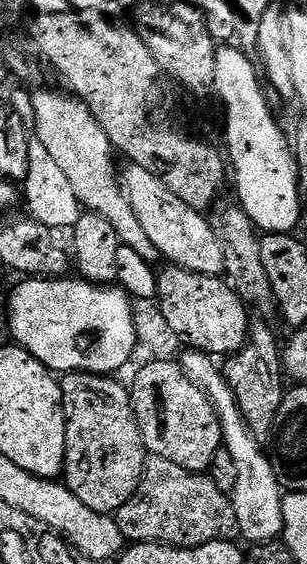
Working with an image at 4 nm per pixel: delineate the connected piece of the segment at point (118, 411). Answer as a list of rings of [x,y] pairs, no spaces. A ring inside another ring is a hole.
[[[67,372],[59,380],[61,386],[61,404],[65,408],[65,471],[63,473],[63,483],[65,487],[71,490],[71,494],[75,494],[75,498],[79,498],[79,502],[83,502],[83,506],[91,506],[91,510],[106,514],[115,514],[133,497],[135,490],[141,484],[141,476],[145,473],[145,462],[147,459],[145,443],[139,430],[139,422],[135,418],[130,389],[126,385],[124,388],[123,385],[116,384],[113,380],[116,379],[109,376],[95,376],[92,372]]]

